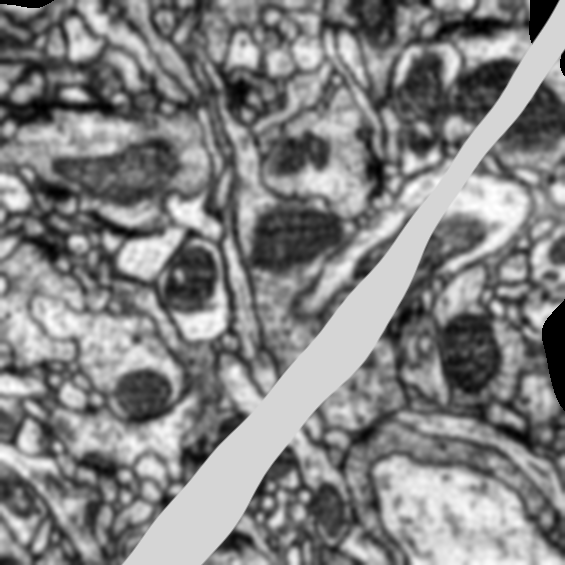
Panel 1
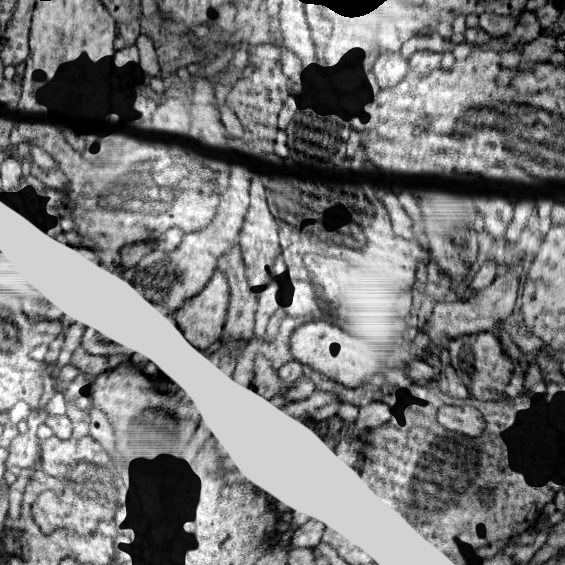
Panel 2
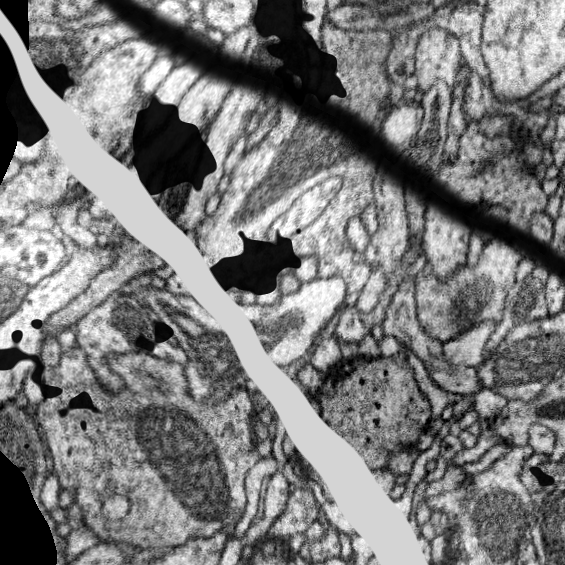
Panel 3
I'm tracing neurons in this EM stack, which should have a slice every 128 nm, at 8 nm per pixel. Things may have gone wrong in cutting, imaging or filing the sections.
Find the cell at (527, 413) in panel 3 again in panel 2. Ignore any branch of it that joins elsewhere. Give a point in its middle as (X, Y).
(23, 547)

